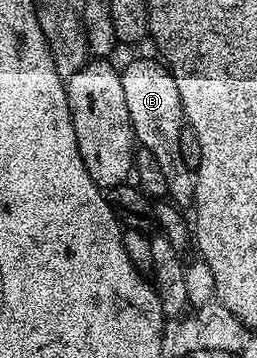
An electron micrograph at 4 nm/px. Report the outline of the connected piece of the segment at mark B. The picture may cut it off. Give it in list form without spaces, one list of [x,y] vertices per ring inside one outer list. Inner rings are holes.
[[[136,58],[122,66],[120,71],[126,108],[129,109],[137,143],[154,156],[156,166],[162,172],[165,193],[173,205],[177,209],[191,209],[195,205],[197,180],[195,171],[186,164],[181,152],[181,132],[186,128],[186,119],[172,74],[156,58]]]

